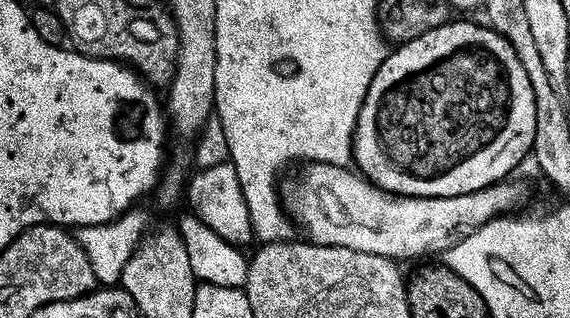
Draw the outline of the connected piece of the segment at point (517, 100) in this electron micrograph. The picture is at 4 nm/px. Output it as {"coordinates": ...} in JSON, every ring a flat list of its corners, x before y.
{"coordinates":[[452,19,433,31,425,31,425,35,417,39,402,42,388,52,377,75,373,75,373,83,369,83,369,91,359,108,353,138,353,161,356,166,359,164,358,172,385,193,400,197,452,197,498,185,500,181,510,178,510,173,531,153,535,134,536,99,529,75,525,75,525,67,521,67,521,59,517,59,511,44,486,24,474,25,471,21]]}

